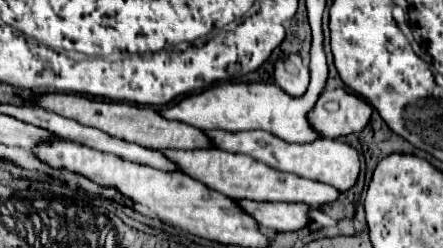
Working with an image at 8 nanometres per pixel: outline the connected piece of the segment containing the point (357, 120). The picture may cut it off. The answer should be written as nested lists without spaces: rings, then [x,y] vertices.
[[[335,89],[323,91],[307,117],[313,131],[321,133],[321,137],[343,137],[365,129],[371,113],[373,109],[361,97]]]

